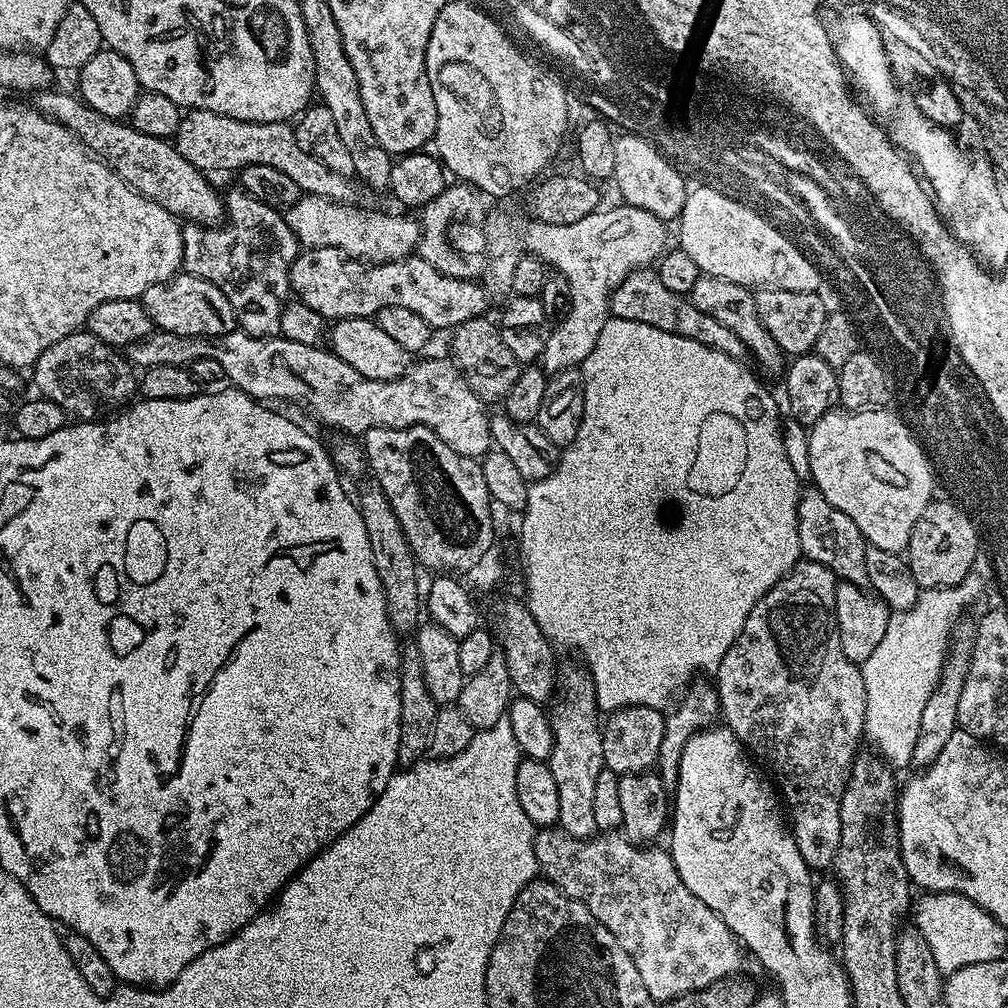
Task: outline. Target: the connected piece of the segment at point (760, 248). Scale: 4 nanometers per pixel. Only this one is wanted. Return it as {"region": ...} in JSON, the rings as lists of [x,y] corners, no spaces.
{"region":[[[701,191],[691,196],[684,220],[678,224],[678,231],[679,247],[694,258],[703,275],[726,278],[726,282],[751,286],[756,290],[816,286],[816,273],[797,255],[794,246],[785,243],[785,239],[776,235],[767,224],[760,223],[752,213],[736,207],[736,204],[724,200],[715,192]]]}

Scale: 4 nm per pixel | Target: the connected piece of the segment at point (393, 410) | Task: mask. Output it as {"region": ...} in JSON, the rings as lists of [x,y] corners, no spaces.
{"region":[[[154,330],[151,335],[146,338],[142,338],[138,342],[129,344],[126,349],[126,359],[129,364],[132,365],[133,369],[143,370],[146,368],[153,368],[154,366],[178,366],[179,368],[191,365],[192,361],[198,358],[214,358],[214,362],[219,362],[224,371],[224,380],[227,381],[231,387],[240,389],[241,392],[245,392],[248,396],[253,396],[255,400],[261,402],[272,402],[272,399],[276,400],[297,400],[298,403],[308,403],[308,408],[317,416],[320,420],[325,420],[332,428],[341,428],[341,433],[352,434],[348,432],[356,432],[356,434],[362,434],[366,430],[371,428],[409,428],[410,426],[426,426],[427,428],[433,428],[438,434],[438,438],[442,438],[442,442],[446,442],[446,446],[450,446],[450,450],[454,450],[458,454],[463,456],[470,456],[473,458],[483,458],[488,455],[490,449],[493,447],[492,443],[492,431],[488,429],[488,422],[490,419],[490,412],[487,412],[485,401],[481,400],[480,397],[474,394],[474,390],[469,386],[465,380],[464,375],[460,372],[460,369],[456,367],[455,363],[451,359],[445,358],[445,360],[420,360],[411,365],[407,372],[403,372],[397,380],[371,380],[366,378],[362,374],[358,374],[358,370],[354,370],[354,366],[350,366],[346,362],[342,362],[342,358],[338,358],[335,354],[324,346],[314,345],[302,345],[301,342],[294,342],[283,338],[261,338],[259,336],[251,336],[248,332],[235,331],[225,336],[217,336],[212,339],[205,338],[203,336],[179,336],[173,332],[161,332]]]}

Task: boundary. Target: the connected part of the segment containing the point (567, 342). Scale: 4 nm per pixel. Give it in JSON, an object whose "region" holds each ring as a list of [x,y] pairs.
{"region":[[[617,204],[614,208],[600,208],[564,226],[550,226],[539,222],[532,222],[528,229],[523,229],[522,243],[531,255],[543,260],[549,269],[563,274],[570,285],[568,311],[559,319],[560,325],[553,327],[548,334],[548,340],[540,355],[539,363],[545,373],[555,374],[567,369],[579,367],[590,356],[590,352],[597,345],[598,335],[602,332],[605,322],[610,319],[610,299],[613,289],[624,281],[630,273],[640,267],[653,265],[667,249],[665,221],[650,214],[649,211],[625,204]]]}

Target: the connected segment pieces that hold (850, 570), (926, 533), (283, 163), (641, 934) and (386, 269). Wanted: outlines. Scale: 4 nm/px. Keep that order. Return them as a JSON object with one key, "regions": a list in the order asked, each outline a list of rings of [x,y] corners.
{"regions":[[[[808,486],[801,491],[798,502],[798,538],[801,553],[807,559],[826,566],[840,580],[861,586],[867,585],[866,552],[869,545],[864,539],[862,530],[854,526],[854,521],[847,514],[842,514],[815,486]]],[[[936,498],[922,510],[922,518],[914,522],[906,559],[921,589],[953,587],[974,572],[972,530],[960,514],[956,502]]],[[[192,110],[181,115],[174,143],[178,154],[182,154],[186,162],[205,174],[236,174],[246,166],[274,166],[274,170],[282,170],[282,174],[298,182],[301,193],[327,200],[355,201],[357,185],[347,176],[334,174],[330,166],[322,166],[318,158],[306,154],[298,142],[293,125],[288,122],[242,122],[238,118],[226,118],[210,110]]],[[[553,826],[537,831],[534,854],[539,871],[551,883],[558,885],[570,898],[585,904],[590,914],[618,938],[618,946],[622,946],[622,950],[630,954],[634,966],[638,966],[638,974],[642,974],[642,982],[646,982],[652,999],[663,1002],[735,977],[739,973],[736,971],[740,968],[742,948],[720,915],[686,890],[686,882],[682,882],[674,866],[671,851],[664,849],[663,852],[656,847],[660,846],[637,846],[619,831],[585,838]]],[[[304,248],[290,266],[290,286],[297,301],[316,310],[328,322],[372,318],[376,312],[396,306],[412,310],[432,330],[454,330],[462,322],[484,316],[490,299],[483,283],[442,274],[418,254],[389,264],[370,264],[333,248]]]]}

